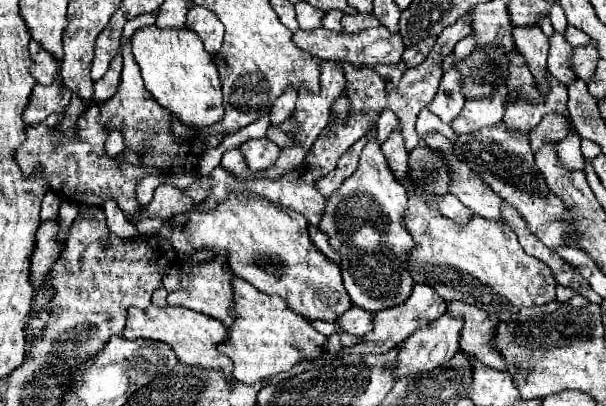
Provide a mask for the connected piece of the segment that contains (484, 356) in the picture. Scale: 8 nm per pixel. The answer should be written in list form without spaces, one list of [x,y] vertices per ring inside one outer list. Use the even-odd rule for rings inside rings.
[[[446,302],[448,312],[452,316],[464,316],[466,324],[460,334],[460,350],[476,356],[482,364],[496,368],[496,370],[506,370],[508,364],[496,350],[492,350],[492,334],[496,334],[496,322],[498,318],[488,316],[484,310],[464,304],[464,302]]]

